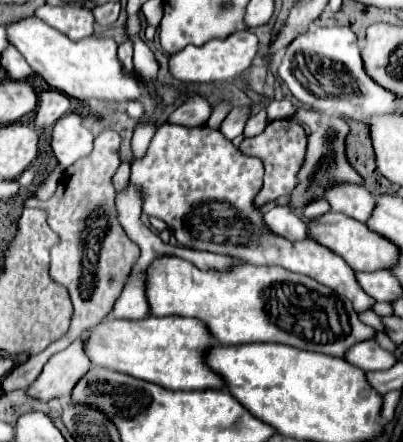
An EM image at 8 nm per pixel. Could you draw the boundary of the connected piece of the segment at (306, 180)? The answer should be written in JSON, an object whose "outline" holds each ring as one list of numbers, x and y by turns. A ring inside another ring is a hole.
{"outline":[[303,112,299,114,299,122,307,128,307,152,305,160,297,172,297,186,293,188,289,196,289,208,305,208,309,202,325,198,325,192,333,184,363,184,363,176,351,166,347,158,347,134,349,134,349,124,343,118,337,116,325,116,319,112]]}

